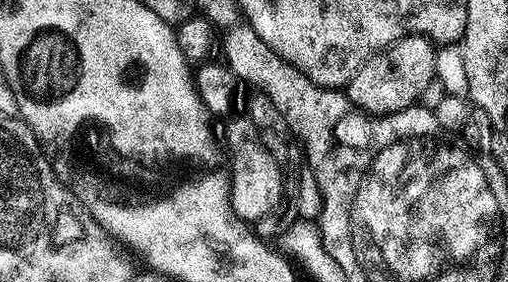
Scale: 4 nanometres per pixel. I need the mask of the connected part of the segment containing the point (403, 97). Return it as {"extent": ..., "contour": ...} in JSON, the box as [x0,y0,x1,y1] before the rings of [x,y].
{"extent":[344,34,436,114],"contour":[[[409,34],[407,38],[393,42],[391,46],[373,54],[356,72],[356,76],[352,76],[352,80],[346,83],[344,87],[346,97],[352,105],[358,107],[359,111],[365,113],[366,110],[370,114],[398,114],[406,109],[409,111],[421,99],[418,97],[429,88],[430,81],[434,78],[434,50],[436,50],[435,43],[418,34]]]}

